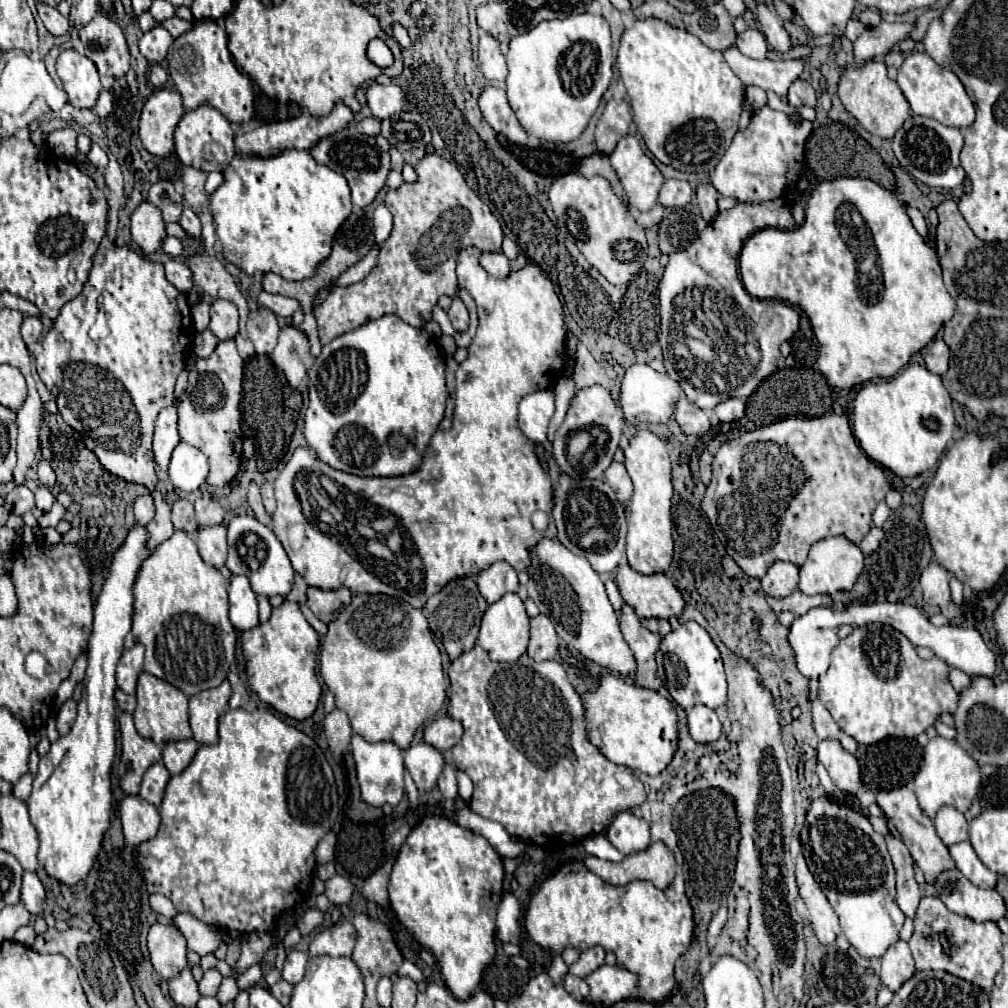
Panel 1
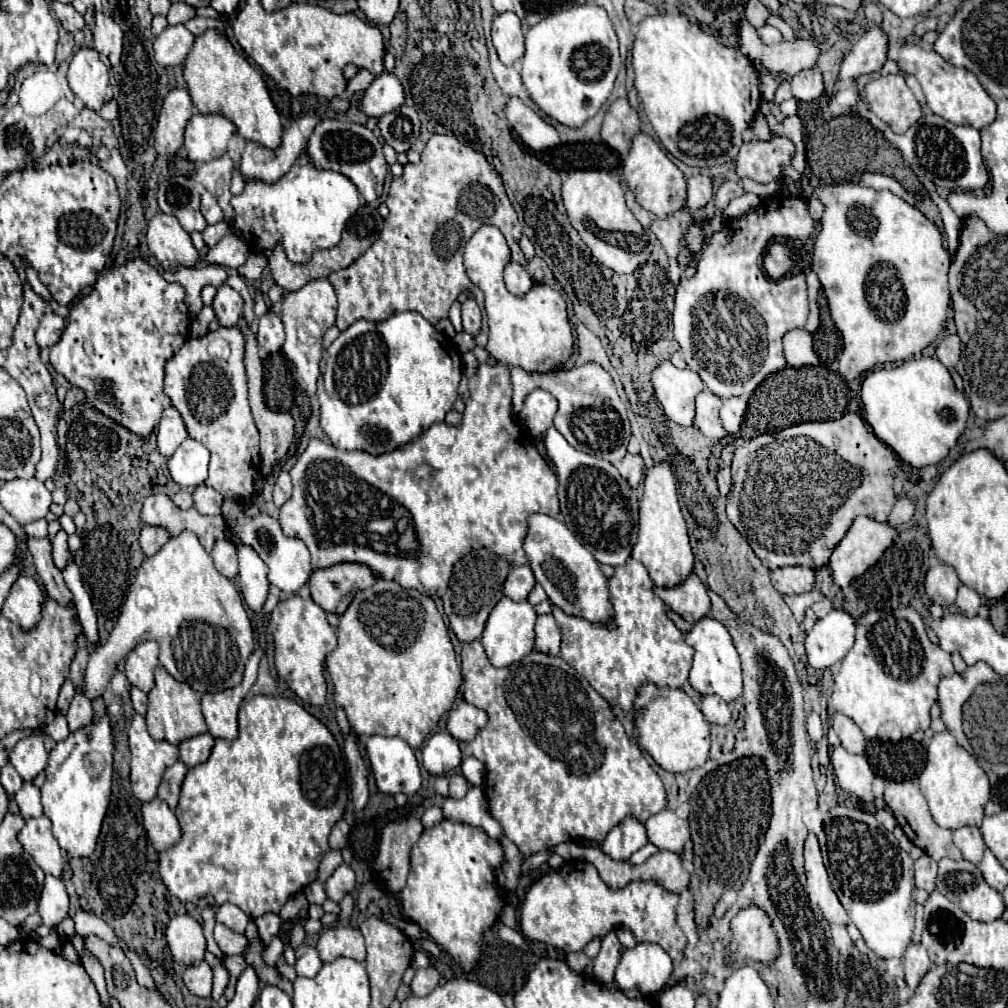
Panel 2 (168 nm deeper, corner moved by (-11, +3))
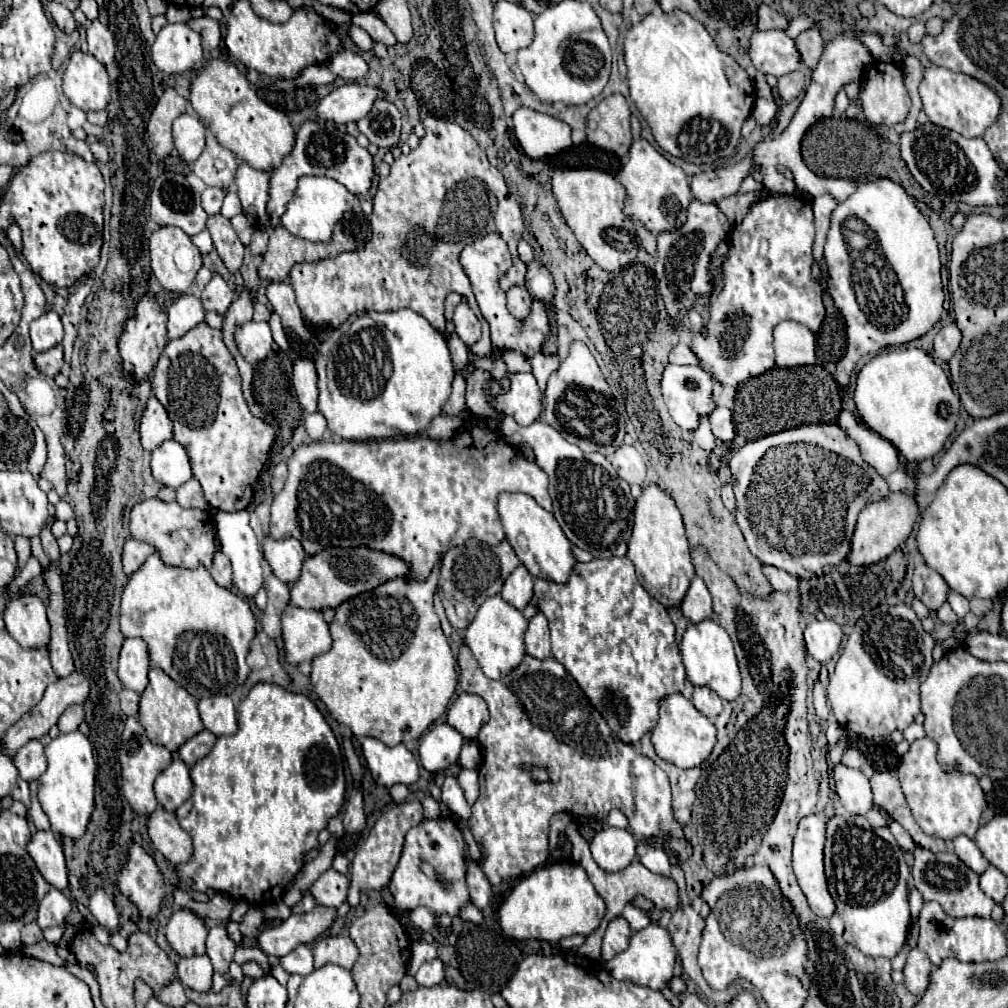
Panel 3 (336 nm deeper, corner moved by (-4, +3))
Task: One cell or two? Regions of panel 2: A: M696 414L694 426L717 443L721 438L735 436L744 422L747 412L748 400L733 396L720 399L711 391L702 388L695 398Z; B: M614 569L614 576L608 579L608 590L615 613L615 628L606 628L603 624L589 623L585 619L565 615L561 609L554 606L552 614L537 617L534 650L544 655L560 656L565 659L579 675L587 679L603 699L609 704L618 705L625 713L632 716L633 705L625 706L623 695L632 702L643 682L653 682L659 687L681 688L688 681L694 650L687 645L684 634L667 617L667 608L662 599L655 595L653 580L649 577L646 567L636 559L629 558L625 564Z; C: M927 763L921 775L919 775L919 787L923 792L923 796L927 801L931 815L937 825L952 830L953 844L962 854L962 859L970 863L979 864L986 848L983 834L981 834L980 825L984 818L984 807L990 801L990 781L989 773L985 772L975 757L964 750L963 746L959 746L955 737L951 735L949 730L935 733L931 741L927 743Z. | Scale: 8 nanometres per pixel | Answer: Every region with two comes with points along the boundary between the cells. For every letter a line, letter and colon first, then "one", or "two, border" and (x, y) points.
A: two, border (722, 400), (719, 417), (728, 435)
B: two, border (552, 614), (561, 633), (560, 655)
C: two, border (979, 827), (967, 824), (952, 830)

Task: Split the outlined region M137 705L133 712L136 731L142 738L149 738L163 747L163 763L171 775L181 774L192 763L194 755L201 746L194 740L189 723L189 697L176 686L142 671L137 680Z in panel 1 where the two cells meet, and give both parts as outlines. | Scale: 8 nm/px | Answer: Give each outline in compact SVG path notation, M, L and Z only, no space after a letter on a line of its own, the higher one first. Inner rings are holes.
M142 671L137 680L137 705L133 712L136 731L142 738L149 738L156 745L164 747L171 741L193 738L189 723L189 697L176 686Z
M193 738L171 741L163 747L163 763L171 775L181 774L192 763L194 755L201 746Z

